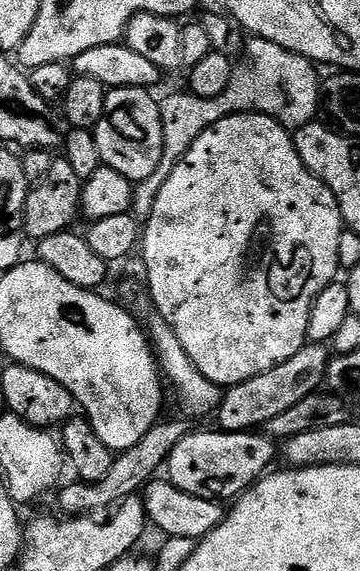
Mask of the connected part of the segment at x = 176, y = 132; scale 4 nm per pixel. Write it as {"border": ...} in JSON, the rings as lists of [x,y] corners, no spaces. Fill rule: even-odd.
{"border":[[[250,36],[248,40],[245,45],[245,62],[234,68],[227,87],[215,99],[195,97],[188,91],[160,98],[163,159],[159,159],[159,167],[155,167],[155,171],[151,171],[147,179],[134,184],[131,210],[134,217],[148,219],[151,207],[155,207],[155,199],[159,199],[159,191],[163,191],[163,183],[167,183],[171,171],[175,171],[179,159],[187,155],[187,151],[195,143],[195,139],[203,135],[203,131],[207,131],[224,117],[229,117],[232,113],[262,113],[274,117],[286,129],[296,131],[318,116],[322,87],[319,77],[317,81],[318,66],[298,53],[287,51],[262,37]]]}

